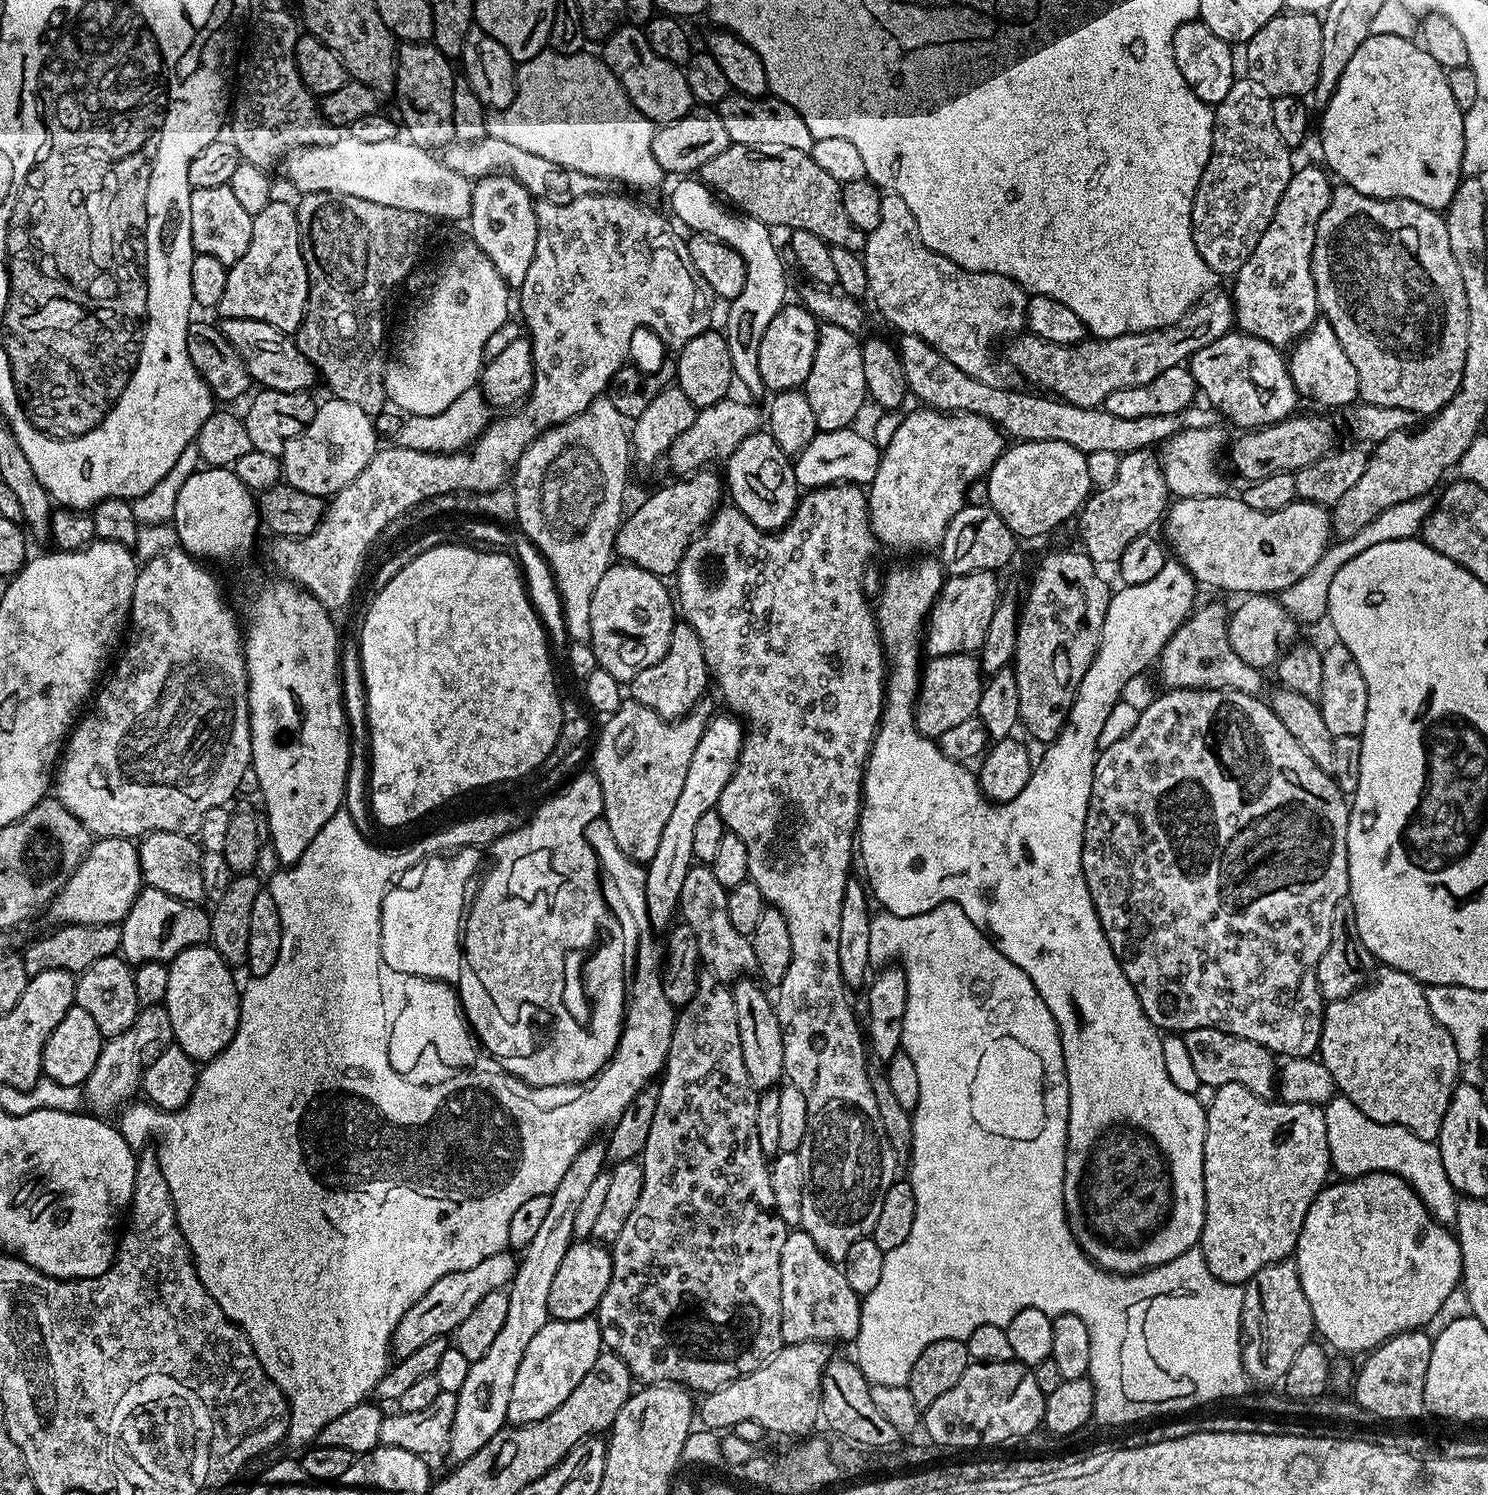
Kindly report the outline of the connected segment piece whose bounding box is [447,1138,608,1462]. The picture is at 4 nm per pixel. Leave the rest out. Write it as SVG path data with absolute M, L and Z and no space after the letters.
M593 1138L570 1162L566 1174L562 1174L562 1182L550 1196L550 1211L547 1212L542 1227L536 1231L534 1242L530 1242L519 1257L516 1273L506 1291L510 1298L510 1311L506 1314L506 1322L502 1330L494 1337L490 1350L482 1354L482 1358L472 1361L470 1374L466 1374L466 1382L462 1382L462 1390L456 1393L456 1410L454 1426L448 1439L449 1457L459 1462L478 1454L494 1434L505 1427L510 1406L510 1390L514 1390L514 1377L518 1374L518 1365L522 1363L522 1354L526 1354L526 1346L530 1346L534 1334L546 1326L550 1319L548 1303L550 1302L550 1285L554 1283L554 1274L558 1274L558 1266L562 1266L562 1258L566 1258L566 1250L574 1243L574 1218L594 1178L605 1171L608 1150L605 1141Z

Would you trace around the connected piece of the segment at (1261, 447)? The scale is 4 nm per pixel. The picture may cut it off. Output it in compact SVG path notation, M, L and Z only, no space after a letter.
M1293 414L1277 424L1267 424L1265 428L1254 428L1239 433L1236 441L1231 441L1232 464L1244 482L1265 480L1274 474L1291 472L1295 474L1302 466L1318 462L1327 452L1337 447L1336 428L1324 416L1300 416Z

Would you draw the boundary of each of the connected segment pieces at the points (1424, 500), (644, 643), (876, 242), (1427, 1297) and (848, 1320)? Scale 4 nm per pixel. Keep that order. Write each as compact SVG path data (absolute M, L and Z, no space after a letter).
M1431 495L1419 496L1410 502L1398 502L1398 506L1390 506L1390 510L1382 510L1382 514L1374 518L1374 522L1368 523L1363 530L1358 530L1358 534L1354 534L1349 540L1333 543L1318 560L1318 566L1310 570L1310 574L1298 578L1294 586L1286 586L1286 590L1279 592L1278 599L1281 606L1301 625L1323 621L1328 614L1328 599L1330 586L1334 583L1334 574L1338 574L1338 570L1342 570L1342 566L1346 566L1350 558L1362 554L1362 550L1370 550L1370 546L1378 546L1378 542L1413 539L1423 529L1424 519L1432 513L1433 503Z
M613 562L594 589L594 598L590 598L590 643L597 665L610 670L622 682L630 682L668 652L674 623L674 596L669 585L667 588L664 584L667 583L650 574L650 570Z
M893 192L882 195L882 218L877 228L867 233L862 259L870 300L897 328L897 333L922 338L922 342L937 348L947 360L958 366L958 370L970 374L970 378L978 378L978 382L986 382L986 386L1001 386L1000 368L992 361L992 347L999 336L1011 338L1025 331L1029 293L1023 286L1002 274L971 272L930 250L930 246L922 242L922 234L918 234L918 222L914 214L910 214L910 206L906 206L906 202Z
M1371 1172L1337 1181L1325 1186L1310 1210L1306 1210L1294 1263L1302 1290L1306 1290L1306 1302L1310 1302L1319 1339L1329 1349L1367 1354L1391 1336L1428 1326L1424 1324L1443 1310L1452 1291L1461 1283L1462 1254L1453 1229L1433 1218L1420 1195L1400 1176L1393 1172Z
M803 1230L789 1231L782 1246L782 1338L784 1344L811 1340L855 1341L860 1325L861 1297L850 1290L843 1267L818 1250Z

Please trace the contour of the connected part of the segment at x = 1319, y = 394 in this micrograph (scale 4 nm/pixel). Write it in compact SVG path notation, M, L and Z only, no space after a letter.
M1317 319L1316 325L1301 340L1296 341L1291 352L1287 357L1288 369L1301 397L1308 399L1309 396L1314 403L1324 408L1341 410L1357 403L1360 395L1358 370L1354 370L1350 358L1346 358L1346 350L1342 350L1342 342L1338 342L1338 334L1334 334L1334 326L1330 326L1328 320Z

